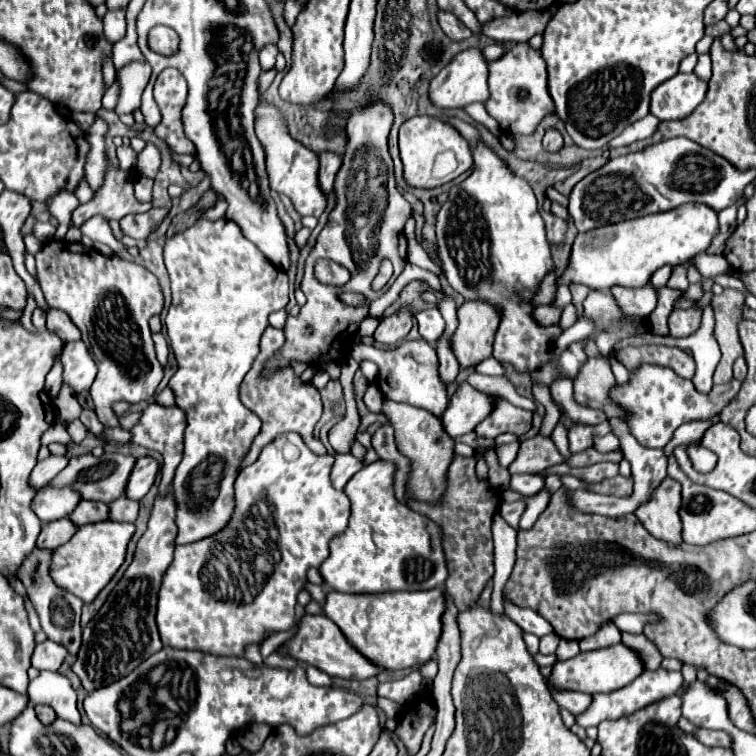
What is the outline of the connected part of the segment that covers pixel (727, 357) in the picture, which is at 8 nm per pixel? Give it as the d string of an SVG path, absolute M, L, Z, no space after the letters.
M724 288L722 294L712 296L710 306L714 310L714 338L720 346L722 358L714 372L714 384L732 380L732 364L736 358L744 356L742 344L738 340L738 322L742 318L744 292L734 288Z

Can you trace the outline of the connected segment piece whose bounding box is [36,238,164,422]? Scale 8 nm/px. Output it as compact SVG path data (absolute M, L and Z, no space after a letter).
M54 238L42 244L40 252L36 254L36 268L38 268L38 280L44 292L46 304L52 308L64 310L70 316L70 320L82 332L82 342L88 346L94 362L98 364L98 376L90 390L98 420L106 418L116 422L116 414L112 410L114 402L126 400L136 404L152 398L162 380L162 366L156 360L152 332L148 326L150 318L160 314L164 308L164 296L156 276L146 268L142 268L140 264L126 260L118 254L104 256L96 248L86 248L80 242L66 242L66 240L54 240Z

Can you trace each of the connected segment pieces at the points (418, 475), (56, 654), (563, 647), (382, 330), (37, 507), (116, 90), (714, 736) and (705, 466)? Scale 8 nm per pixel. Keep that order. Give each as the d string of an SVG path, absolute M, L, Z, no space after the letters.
M386 400L382 412L390 418L390 422L394 426L394 438L396 438L398 450L412 460L408 490L412 492L414 498L436 502L446 486L446 470L450 466L450 460L454 458L454 448L452 448L454 440L444 432L442 422L434 414L430 414L422 408Z
M46 638L42 644L36 646L32 656L32 666L38 670L58 670L66 660L66 656L68 656L68 650L62 644Z
M560 640L558 644L558 650L556 650L556 660L562 662L562 660L568 660L572 656L576 656L580 652L578 648L578 642L570 642L570 640Z
M400 310L388 318L386 316L380 318L380 324L374 332L374 340L392 346L396 342L402 342L410 332L410 328L412 328L412 314L408 310Z
M44 486L36 492L32 500L32 510L42 522L52 522L58 518L66 518L82 500L80 492L70 486Z
M114 80L112 86L110 86L110 88L106 90L106 94L104 94L102 106L104 106L106 110L114 110L116 104L118 104L118 96L120 96L120 84L118 84L118 80Z
M700 728L692 736L698 742L706 744L706 746L730 746L730 736L720 732L720 730L704 730L704 728Z
M692 442L692 444L688 446L688 454L690 454L692 464L694 464L694 468L696 468L698 472L708 472L708 470L712 470L712 466L716 464L716 456L714 456L710 450L702 448L698 442Z

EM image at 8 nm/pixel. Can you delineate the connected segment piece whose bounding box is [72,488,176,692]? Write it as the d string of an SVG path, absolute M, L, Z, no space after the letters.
M170 488L166 498L156 498L152 516L148 520L148 530L138 540L134 562L128 566L124 578L116 584L114 592L110 592L100 612L90 620L90 624L82 632L82 646L76 654L72 670L82 680L86 692L94 692L124 678L154 652L162 650L154 614L156 614L156 594L160 590L164 570L170 566L174 554L174 538L176 538L174 510L176 504L172 502L172 488Z

